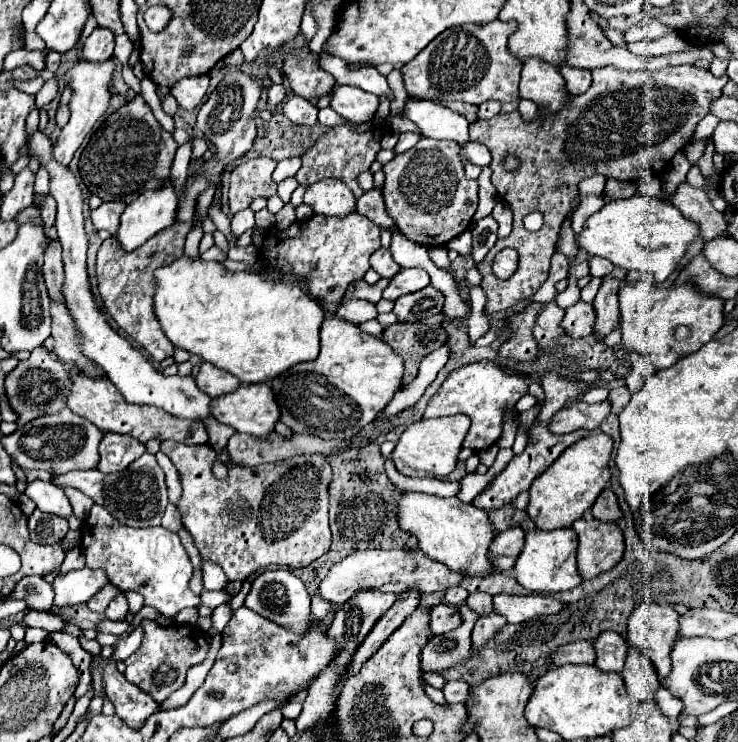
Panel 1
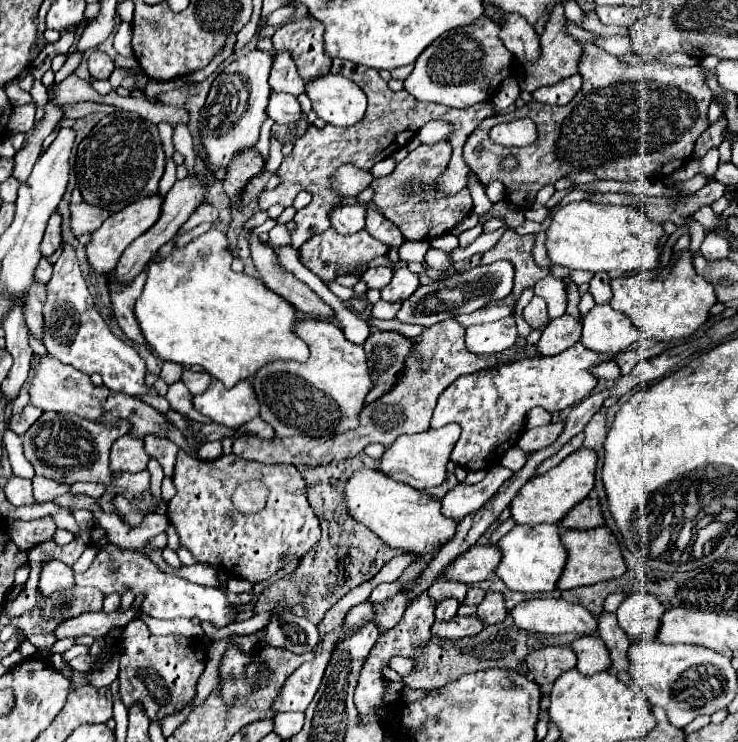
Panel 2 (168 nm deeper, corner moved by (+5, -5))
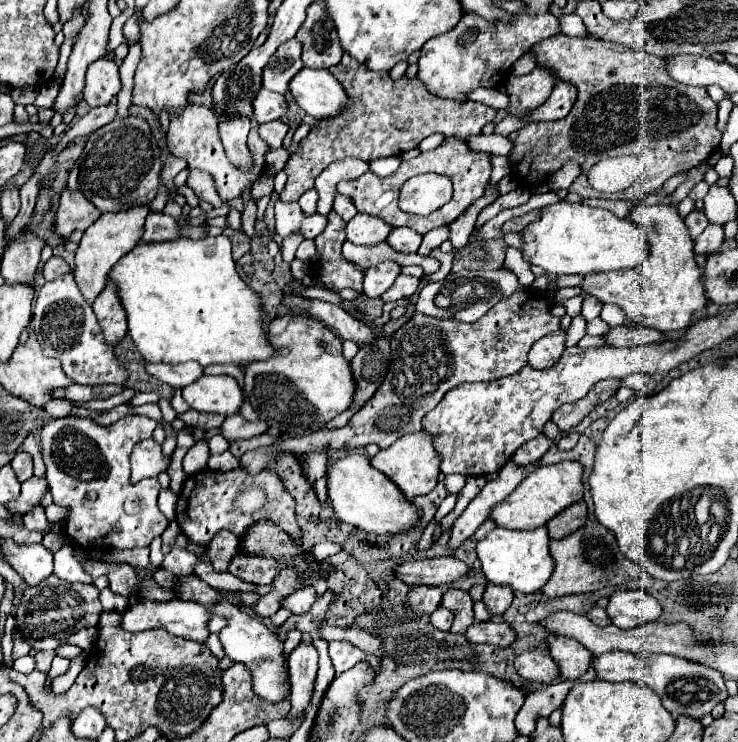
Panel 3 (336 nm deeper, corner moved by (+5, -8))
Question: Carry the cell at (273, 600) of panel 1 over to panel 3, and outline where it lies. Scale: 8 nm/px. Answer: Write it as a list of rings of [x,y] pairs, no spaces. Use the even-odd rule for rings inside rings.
[[[300,642],[290,658],[288,658],[289,678],[290,678],[290,702],[292,710],[288,718],[300,716],[312,696],[312,684],[316,680],[316,670],[318,670],[318,652],[312,646],[312,642]]]

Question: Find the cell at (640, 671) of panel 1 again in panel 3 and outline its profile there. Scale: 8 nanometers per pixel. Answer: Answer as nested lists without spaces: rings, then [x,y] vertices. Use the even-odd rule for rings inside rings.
[[[594,606],[586,616],[588,616],[594,624],[598,624],[598,626],[608,626],[608,624],[610,624],[608,614],[606,614],[602,608],[598,608],[598,606]]]

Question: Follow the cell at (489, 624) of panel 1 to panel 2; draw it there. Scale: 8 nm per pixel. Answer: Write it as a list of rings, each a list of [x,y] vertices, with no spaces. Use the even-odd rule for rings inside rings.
[[[488,591],[484,601],[478,605],[478,617],[482,621],[486,621],[486,625],[494,625],[498,621],[504,621],[508,615],[508,609],[504,605],[504,597],[502,593],[496,591]]]

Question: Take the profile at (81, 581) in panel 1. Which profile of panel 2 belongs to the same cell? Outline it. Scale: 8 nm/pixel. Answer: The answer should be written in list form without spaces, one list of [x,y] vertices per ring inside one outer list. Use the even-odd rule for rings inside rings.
[[[62,561],[44,563],[38,581],[38,589],[44,597],[52,593],[62,593],[72,587],[74,587],[74,571],[68,565],[64,565]]]

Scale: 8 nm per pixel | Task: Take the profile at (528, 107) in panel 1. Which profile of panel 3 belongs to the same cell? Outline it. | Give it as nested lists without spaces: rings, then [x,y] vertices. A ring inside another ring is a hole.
[[[476,88],[474,92],[470,92],[468,98],[476,100],[476,102],[490,104],[497,111],[506,109],[509,105],[508,96],[495,88]]]

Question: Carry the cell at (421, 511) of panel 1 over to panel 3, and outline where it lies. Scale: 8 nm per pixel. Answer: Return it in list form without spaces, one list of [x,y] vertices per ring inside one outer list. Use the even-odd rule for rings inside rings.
[[[354,452],[328,468],[328,498],[342,522],[368,534],[404,534],[422,520],[418,508],[406,500],[402,490],[386,474],[374,470],[366,456]]]

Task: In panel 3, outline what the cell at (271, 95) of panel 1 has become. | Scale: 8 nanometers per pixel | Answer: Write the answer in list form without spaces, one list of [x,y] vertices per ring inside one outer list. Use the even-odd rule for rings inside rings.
[[[296,40],[284,42],[274,52],[268,66],[264,68],[262,86],[266,90],[278,92],[278,94],[288,94],[290,92],[290,88],[288,88],[290,80],[294,78],[294,74],[298,74],[304,68],[302,60],[300,60],[300,52],[302,52],[302,46]]]

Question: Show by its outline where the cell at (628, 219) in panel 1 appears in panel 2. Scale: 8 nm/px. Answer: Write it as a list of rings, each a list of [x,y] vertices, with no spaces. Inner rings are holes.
[[[574,201],[554,213],[550,227],[546,229],[546,251],[552,263],[570,271],[580,269],[622,275],[658,267],[658,241],[662,235],[662,225],[648,221],[636,207]]]

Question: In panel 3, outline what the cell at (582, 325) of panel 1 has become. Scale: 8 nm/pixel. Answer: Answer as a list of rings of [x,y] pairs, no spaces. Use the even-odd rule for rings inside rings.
[[[558,330],[554,334],[540,338],[532,346],[528,354],[528,364],[532,368],[550,368],[556,364],[564,350],[566,350],[566,330]]]

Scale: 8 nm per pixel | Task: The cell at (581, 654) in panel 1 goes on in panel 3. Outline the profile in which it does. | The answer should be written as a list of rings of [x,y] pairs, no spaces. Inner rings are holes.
[[[536,648],[536,650],[528,650],[524,654],[520,654],[514,662],[516,672],[532,682],[532,684],[552,684],[560,672],[558,672],[558,664],[554,662],[554,658],[550,656],[548,650]]]

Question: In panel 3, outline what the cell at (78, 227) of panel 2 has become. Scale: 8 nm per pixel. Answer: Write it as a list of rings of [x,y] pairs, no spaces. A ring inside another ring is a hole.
[[[68,188],[60,196],[60,208],[56,216],[56,234],[68,238],[74,230],[86,230],[100,218],[98,208],[94,208],[80,190],[70,192]]]

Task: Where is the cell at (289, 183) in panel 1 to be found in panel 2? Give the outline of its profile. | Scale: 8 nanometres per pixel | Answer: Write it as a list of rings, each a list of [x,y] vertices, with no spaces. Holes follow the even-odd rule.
[[[277,224],[274,228],[272,228],[269,232],[269,239],[264,243],[269,247],[273,246],[284,246],[291,245],[291,239],[288,230],[286,229],[286,225]]]

